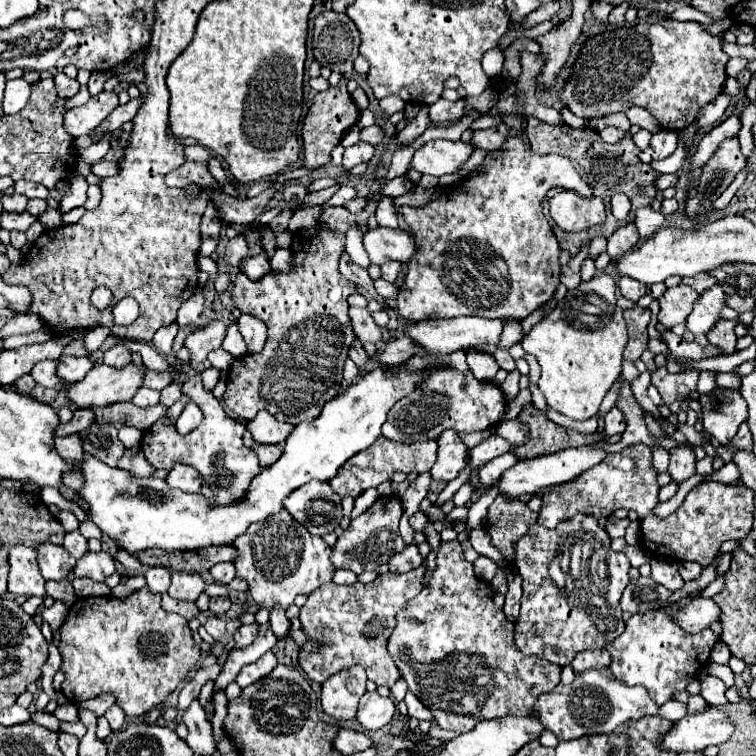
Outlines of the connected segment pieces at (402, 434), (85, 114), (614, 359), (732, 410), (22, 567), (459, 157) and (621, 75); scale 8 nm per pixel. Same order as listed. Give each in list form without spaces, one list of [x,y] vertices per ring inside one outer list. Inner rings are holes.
[[[443,367],[429,371],[429,375],[425,375],[425,383],[421,383],[413,395],[399,399],[389,409],[387,421],[383,425],[383,437],[397,443],[417,443],[437,439],[445,429],[453,429],[457,433],[473,433],[489,429],[497,425],[497,421],[501,423],[505,413],[507,399],[499,385],[493,381],[479,381],[473,371],[461,373],[457,369]]]
[[[101,91],[99,95],[91,97],[85,105],[73,107],[65,113],[67,133],[73,137],[81,137],[81,135],[93,131],[93,127],[99,127],[117,105],[119,105],[117,93]]]
[[[609,273],[595,275],[589,281],[583,281],[579,287],[567,291],[567,295],[557,303],[553,313],[549,313],[545,319],[541,319],[525,337],[523,337],[523,349],[527,353],[533,353],[541,365],[541,379],[539,389],[545,395],[551,409],[563,413],[569,419],[591,419],[597,415],[599,405],[611,385],[621,377],[621,365],[623,365],[623,349],[629,339],[623,309],[617,307],[615,299],[617,283]]]
[[[717,387],[713,393],[701,395],[699,403],[703,409],[705,431],[711,433],[723,447],[729,445],[743,419],[747,419],[747,407],[741,393],[735,389]],[[713,407],[715,411],[709,411]]]
[[[13,547],[9,551],[9,567],[9,593],[45,597],[45,579],[41,579],[37,567],[37,551],[33,547]]]
[[[427,141],[413,155],[411,167],[423,175],[443,177],[449,173],[457,173],[473,153],[471,143],[463,141]]]
[[[659,19],[653,25],[637,23],[637,25],[623,25],[609,29],[601,35],[591,37],[583,49],[579,59],[575,61],[573,75],[563,87],[563,103],[577,115],[577,117],[603,117],[609,113],[627,111],[633,105],[649,109],[651,115],[659,121],[659,125],[667,131],[681,131],[695,123],[701,107],[715,101],[725,85],[725,65],[729,55],[723,51],[723,39],[719,35],[711,35],[701,23],[697,21],[673,21],[673,19]]]

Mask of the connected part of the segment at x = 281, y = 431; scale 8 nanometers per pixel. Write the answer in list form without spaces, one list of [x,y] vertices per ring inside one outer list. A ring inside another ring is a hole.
[[[259,411],[257,417],[247,423],[247,429],[253,433],[257,443],[279,445],[287,439],[287,435],[291,435],[293,425],[273,419],[273,415],[269,415],[269,411]]]

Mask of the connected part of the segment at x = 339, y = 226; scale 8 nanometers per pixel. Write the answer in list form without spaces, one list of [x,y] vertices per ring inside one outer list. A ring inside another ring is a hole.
[[[375,193],[365,209],[359,213],[349,213],[345,207],[327,207],[321,213],[321,223],[325,223],[325,225],[333,223],[333,229],[343,231],[343,233],[347,233],[349,229],[359,229],[361,233],[367,233],[369,231],[367,219],[375,215],[380,198],[380,194]]]

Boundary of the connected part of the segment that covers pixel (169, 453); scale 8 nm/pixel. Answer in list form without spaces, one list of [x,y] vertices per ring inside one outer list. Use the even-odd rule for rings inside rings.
[[[199,374],[183,383],[182,393],[189,395],[190,399],[202,410],[204,417],[201,425],[187,435],[179,435],[173,421],[159,419],[157,423],[153,423],[153,427],[149,427],[149,431],[145,431],[143,441],[141,441],[141,449],[147,457],[147,461],[155,469],[167,469],[167,471],[175,463],[187,463],[187,465],[193,465],[203,475],[205,483],[219,481],[223,491],[219,491],[219,497],[209,497],[211,503],[227,505],[231,501],[241,499],[249,487],[249,481],[259,473],[257,455],[253,455],[253,449],[245,447],[243,439],[241,439],[245,425],[239,419],[233,419],[225,413],[219,399],[204,389]]]

